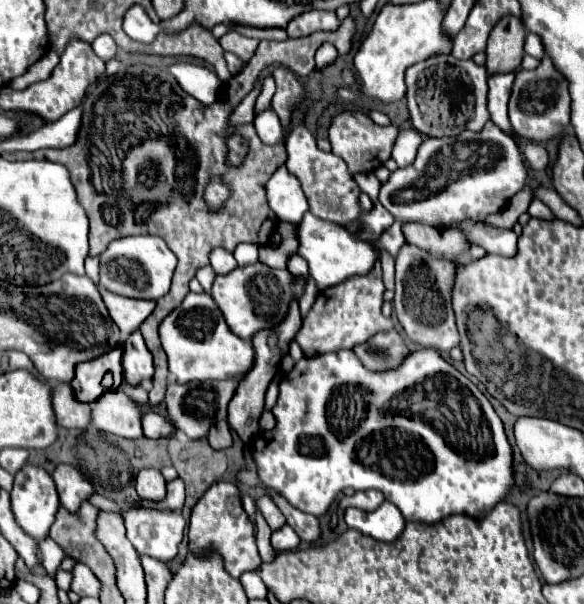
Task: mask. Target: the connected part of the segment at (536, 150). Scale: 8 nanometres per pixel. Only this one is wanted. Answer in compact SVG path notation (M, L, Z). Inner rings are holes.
M527 143L523 147L523 157L525 157L527 165L535 171L541 171L547 167L547 151L539 143Z

